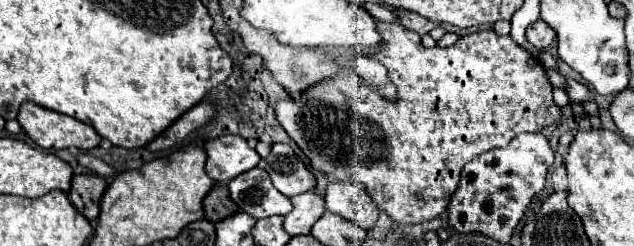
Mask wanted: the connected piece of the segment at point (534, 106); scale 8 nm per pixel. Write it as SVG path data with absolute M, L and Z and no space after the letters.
M378 22L378 30L382 30L382 42L376 50L372 52L364 52L370 54L370 58L378 58L378 62L382 62L388 68L390 80L398 86L398 92L402 94L402 98L398 102L386 102L384 98L378 98L378 92L370 90L368 86L362 86L362 80L358 80L354 74L350 74L348 70L342 70L338 76L316 84L314 88L310 88L308 92L304 92L298 100L288 98L288 100L280 100L276 104L276 118L280 122L280 126L288 132L288 136L300 146L300 150L310 158L312 166L316 170L322 170L330 176L330 180L338 180L338 182L354 182L360 180L368 186L368 194L370 198L376 202L376 206L384 212L390 214L390 218L394 218L394 222L406 222L406 224L418 224L418 222L426 222L430 218L440 216L442 212L446 212L446 202L450 202L450 194L456 190L458 186L458 178L462 172L462 166L492 150L492 148L502 148L506 146L516 134L520 132L540 132L546 126L552 126L556 122L560 122L560 108L552 102L552 84L546 78L546 70L540 64L540 60L536 60L534 56L530 56L524 48L520 48L510 36L498 36L494 30L480 30L474 34L468 34L464 38L460 38L454 46L450 48L424 48L420 44L420 36L416 32L406 30L402 24L392 22Z

